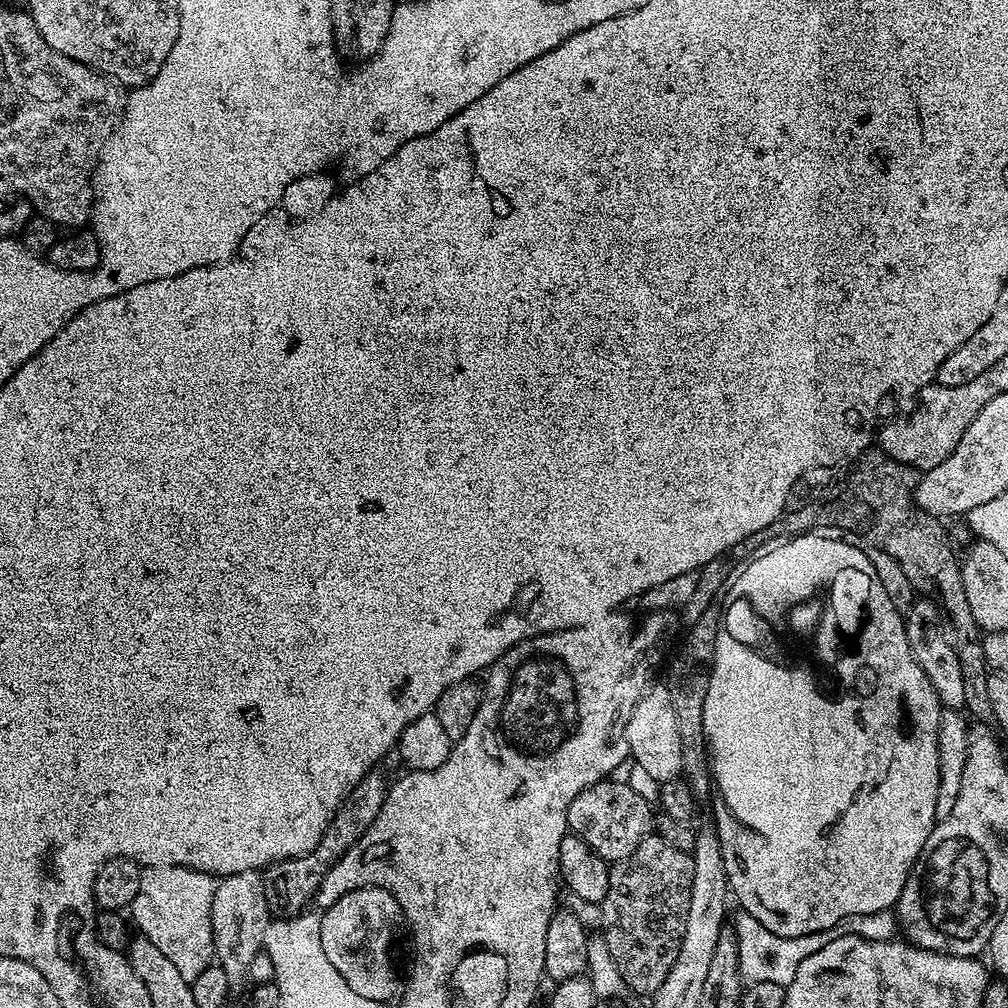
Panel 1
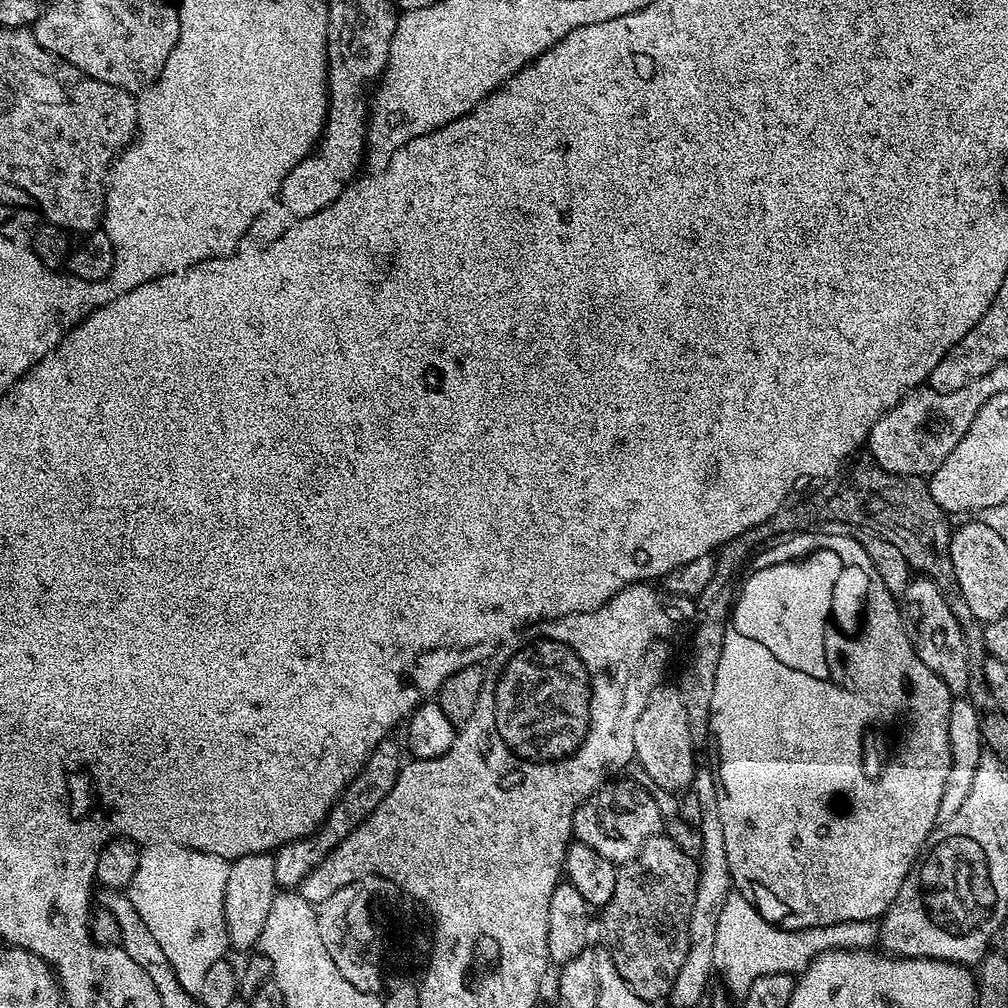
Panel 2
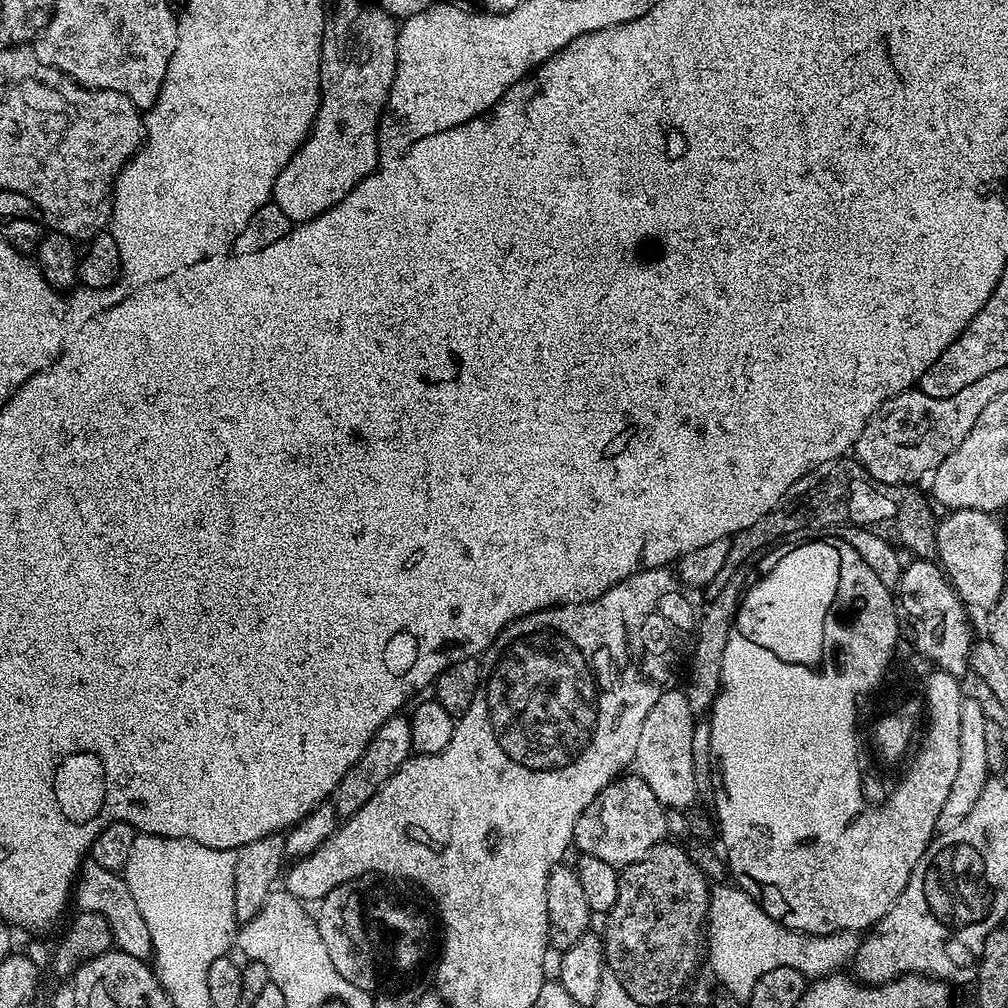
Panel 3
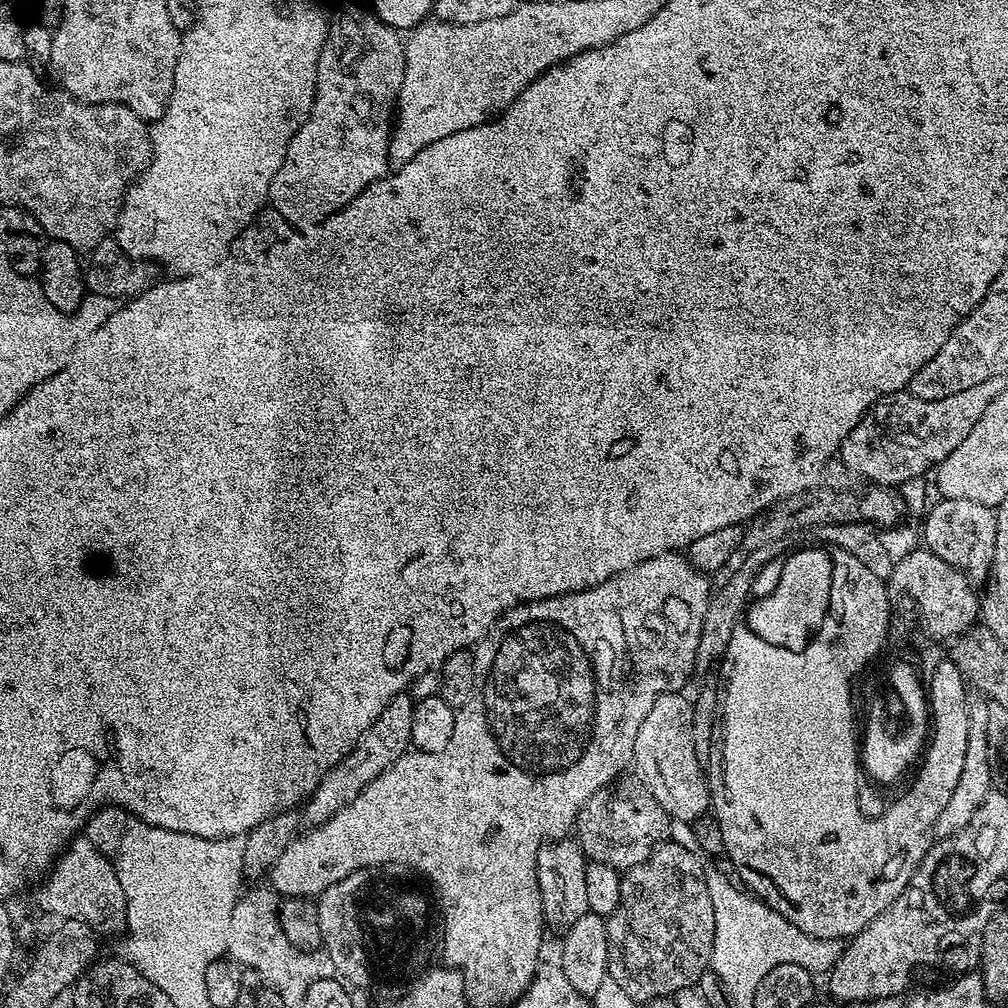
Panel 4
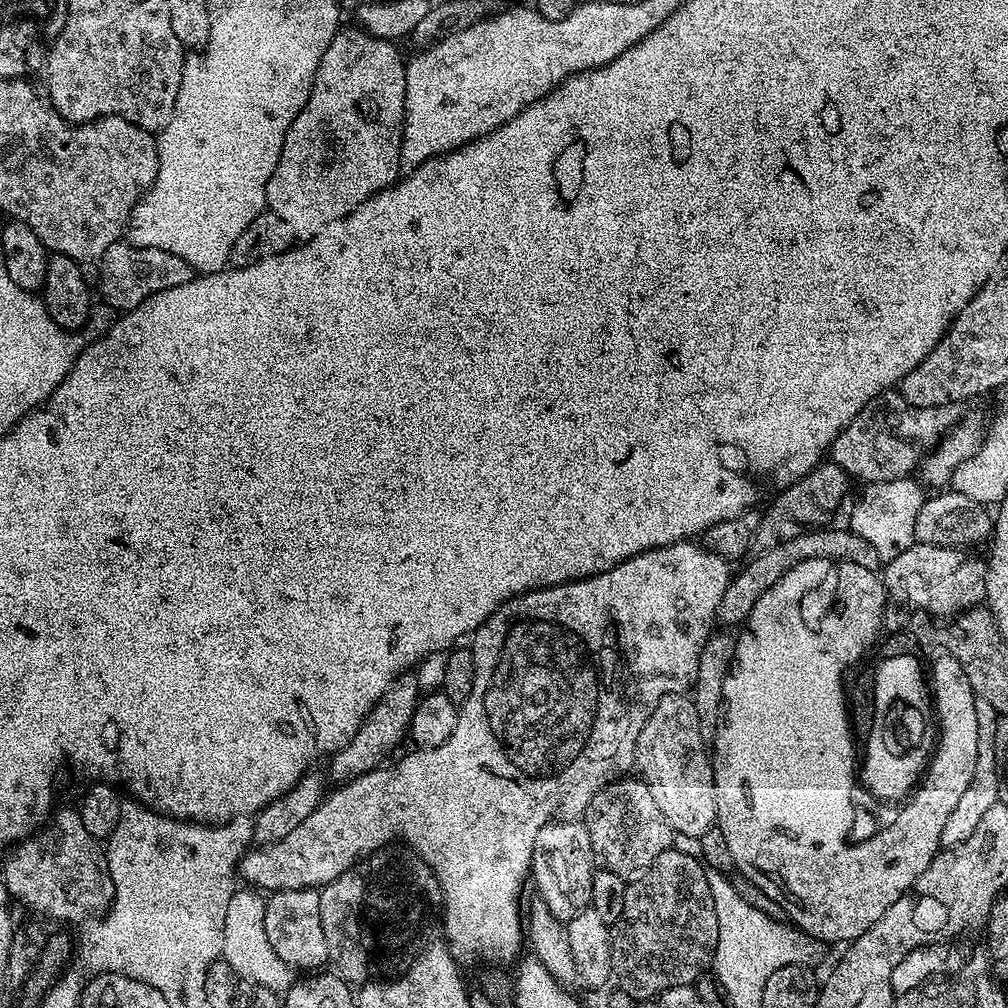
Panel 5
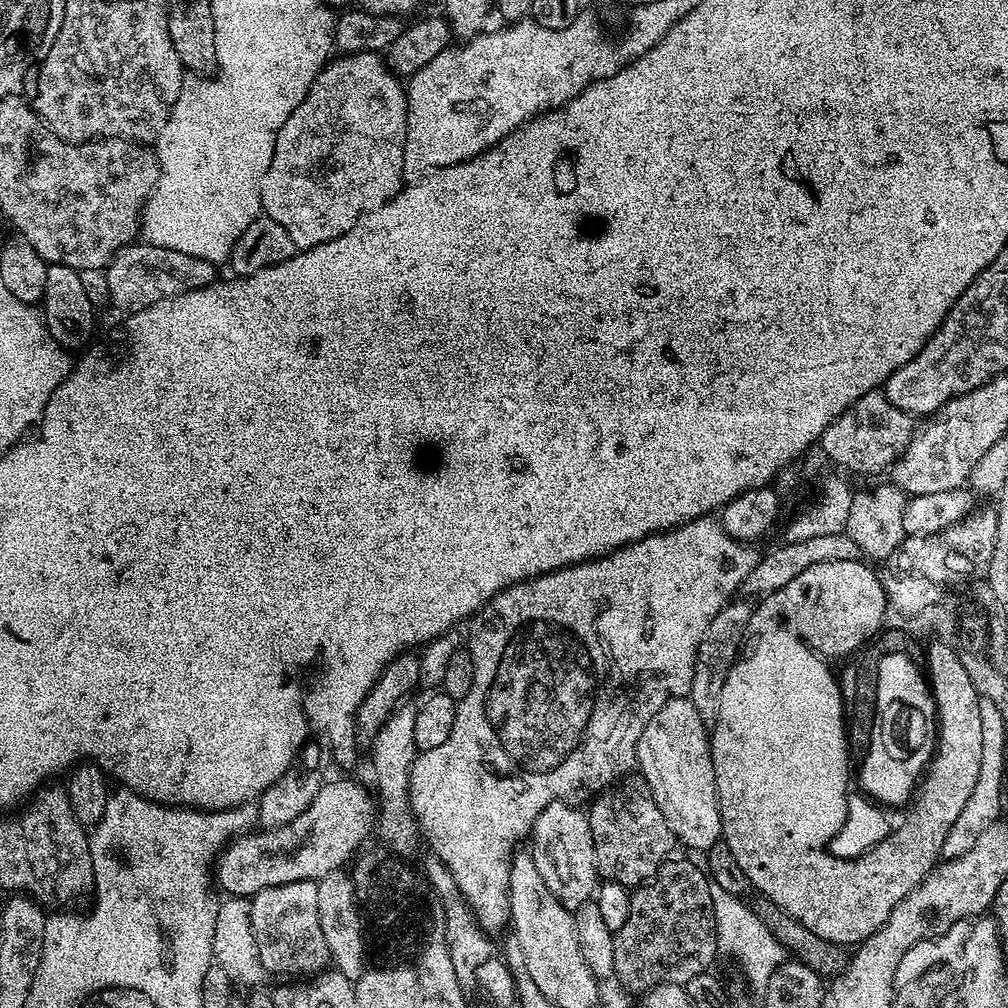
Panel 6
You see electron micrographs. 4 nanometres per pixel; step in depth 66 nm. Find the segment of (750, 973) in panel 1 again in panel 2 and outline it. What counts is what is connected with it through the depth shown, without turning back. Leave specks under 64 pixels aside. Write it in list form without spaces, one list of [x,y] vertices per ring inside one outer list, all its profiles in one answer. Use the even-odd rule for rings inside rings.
[[[733,894],[726,898],[726,906],[722,906],[722,914],[718,914],[718,931],[714,934],[714,948],[745,948],[750,954],[756,954],[756,952],[785,952],[790,963],[796,964],[801,960],[801,965],[804,966],[811,964],[812,959],[816,956],[821,956],[823,952],[846,950],[847,948],[853,948],[854,950],[862,948],[875,949],[879,942],[880,925],[876,920],[838,922],[834,926],[818,926],[811,930],[779,928],[770,922],[766,922],[766,918],[762,918],[762,914],[758,914],[756,907],[746,897],[739,894]]]

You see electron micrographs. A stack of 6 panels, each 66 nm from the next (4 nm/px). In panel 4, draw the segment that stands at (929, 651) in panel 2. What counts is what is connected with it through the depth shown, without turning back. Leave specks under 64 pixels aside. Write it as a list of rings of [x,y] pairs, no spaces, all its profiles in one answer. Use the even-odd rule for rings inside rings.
[[[927,550],[914,551],[902,561],[893,563],[889,581],[896,584],[900,592],[916,592],[912,600],[920,600],[920,611],[914,614],[915,619],[924,627],[925,634],[936,640],[955,640],[966,629],[971,628],[980,607],[981,597],[972,589],[973,581],[959,568]]]

